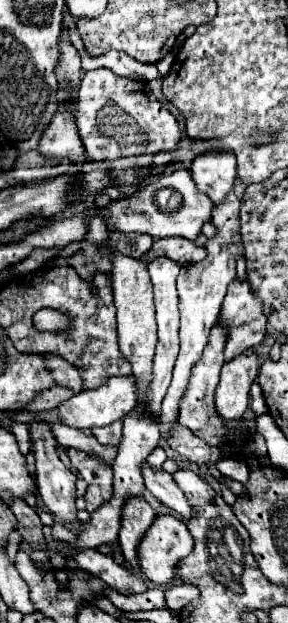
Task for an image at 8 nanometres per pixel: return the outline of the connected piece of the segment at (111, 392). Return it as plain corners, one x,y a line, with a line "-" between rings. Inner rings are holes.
110,376
102,386
94,390
82,390
74,394
70,400
58,406
62,424
72,428
94,428
94,426
108,426
114,420
122,420
134,406
138,404
136,396
136,378
134,376

